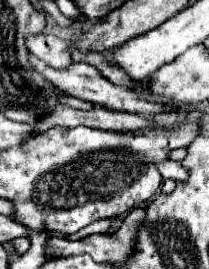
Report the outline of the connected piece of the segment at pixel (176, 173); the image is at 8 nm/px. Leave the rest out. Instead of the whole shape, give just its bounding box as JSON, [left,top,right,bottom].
[157,159,187,179]

